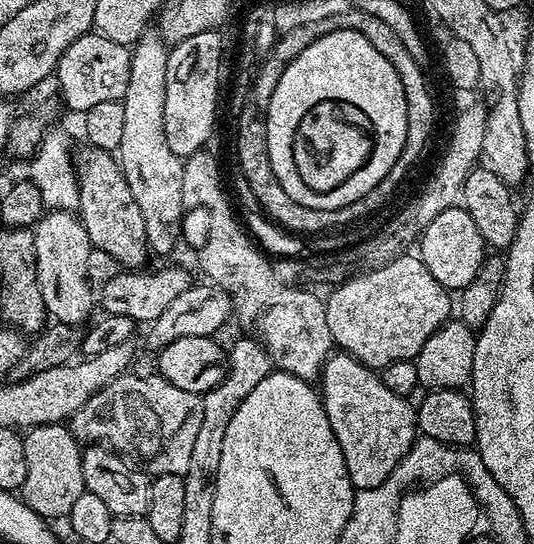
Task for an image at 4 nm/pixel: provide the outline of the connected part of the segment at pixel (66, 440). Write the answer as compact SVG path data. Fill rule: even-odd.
M37 424L23 433L26 446L26 482L19 495L26 506L49 522L63 521L74 510L78 494L86 491L82 478L82 444L73 429L59 424Z

